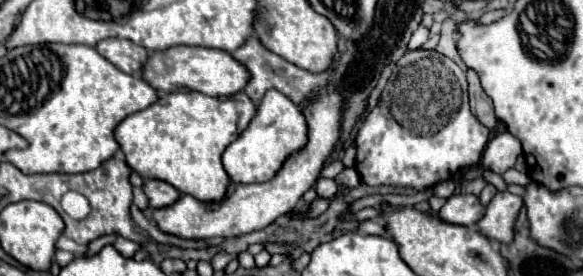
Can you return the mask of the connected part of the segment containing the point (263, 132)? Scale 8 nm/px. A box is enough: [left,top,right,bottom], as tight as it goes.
[222,89,308,183]

